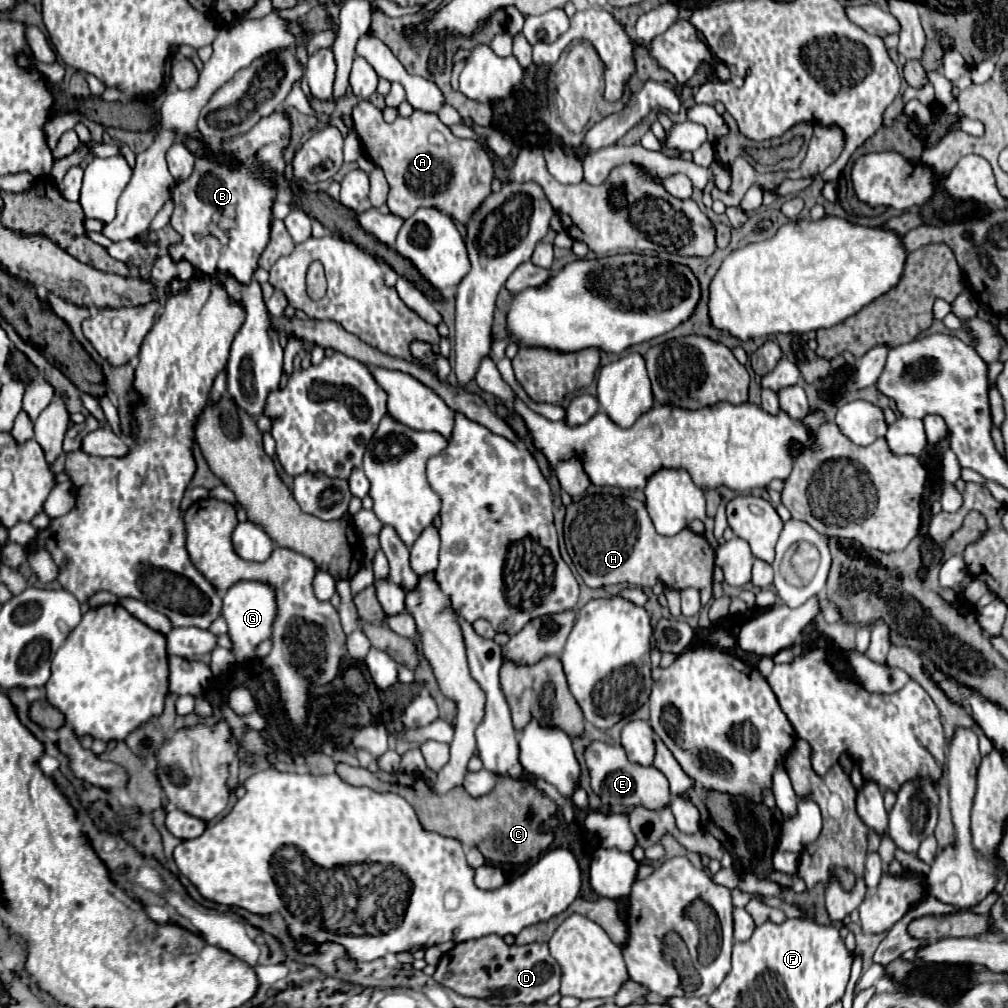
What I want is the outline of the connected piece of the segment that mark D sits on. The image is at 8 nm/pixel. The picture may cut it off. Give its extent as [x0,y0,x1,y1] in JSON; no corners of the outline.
[433,936,561,1004]

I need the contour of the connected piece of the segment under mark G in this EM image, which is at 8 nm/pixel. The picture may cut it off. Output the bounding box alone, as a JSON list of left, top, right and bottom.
[221,580,277,662]

